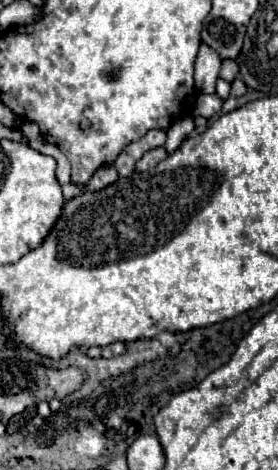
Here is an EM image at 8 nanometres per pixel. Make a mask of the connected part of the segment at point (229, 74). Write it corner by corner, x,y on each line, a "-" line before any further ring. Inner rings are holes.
232,60
232,62
222,62
222,70
220,70
220,78
226,80
226,82
232,82
238,74
238,64

